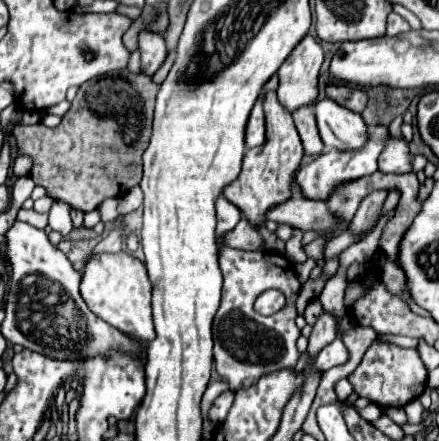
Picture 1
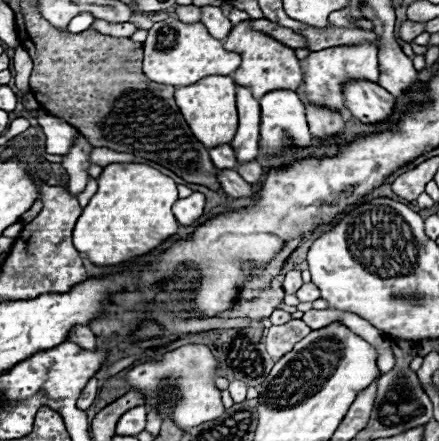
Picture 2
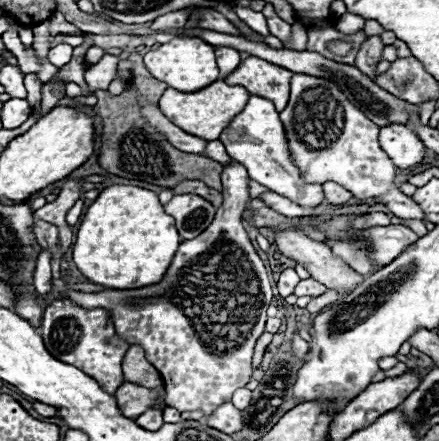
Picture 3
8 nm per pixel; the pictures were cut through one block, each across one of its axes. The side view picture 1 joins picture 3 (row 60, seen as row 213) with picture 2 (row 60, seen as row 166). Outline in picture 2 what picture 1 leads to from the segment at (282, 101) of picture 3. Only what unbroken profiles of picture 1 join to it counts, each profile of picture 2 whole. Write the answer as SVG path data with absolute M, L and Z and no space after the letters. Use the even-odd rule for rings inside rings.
M250 22L238 24L230 30L230 34L226 36L226 42L224 42L224 50L236 52L242 56L242 64L232 74L232 78L238 86L250 88L258 100L268 90L296 90L302 82L302 68L300 68L300 60L294 56L294 50L276 42L274 38L268 38L266 34L254 32L250 28Z

